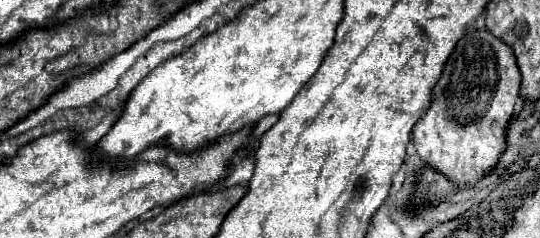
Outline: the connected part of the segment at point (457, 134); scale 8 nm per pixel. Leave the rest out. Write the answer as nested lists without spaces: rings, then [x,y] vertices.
[[[488,30],[466,34],[432,90],[428,112],[412,130],[412,142],[422,162],[460,188],[472,188],[494,170],[506,150],[506,128],[514,116],[518,90],[520,70],[510,48]]]

